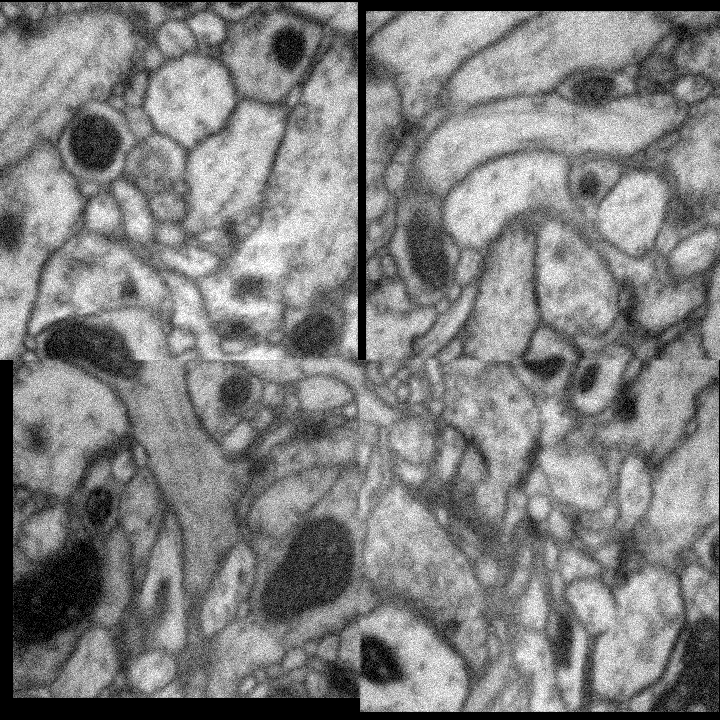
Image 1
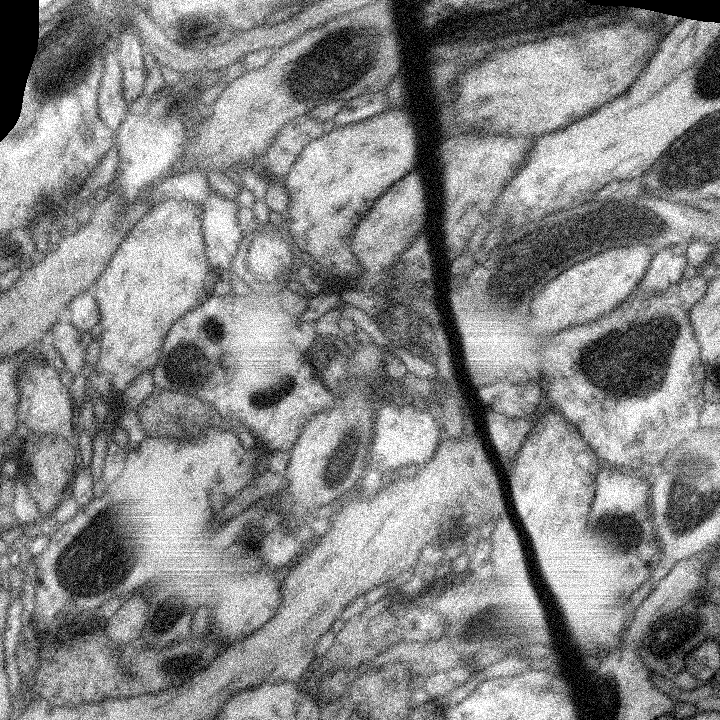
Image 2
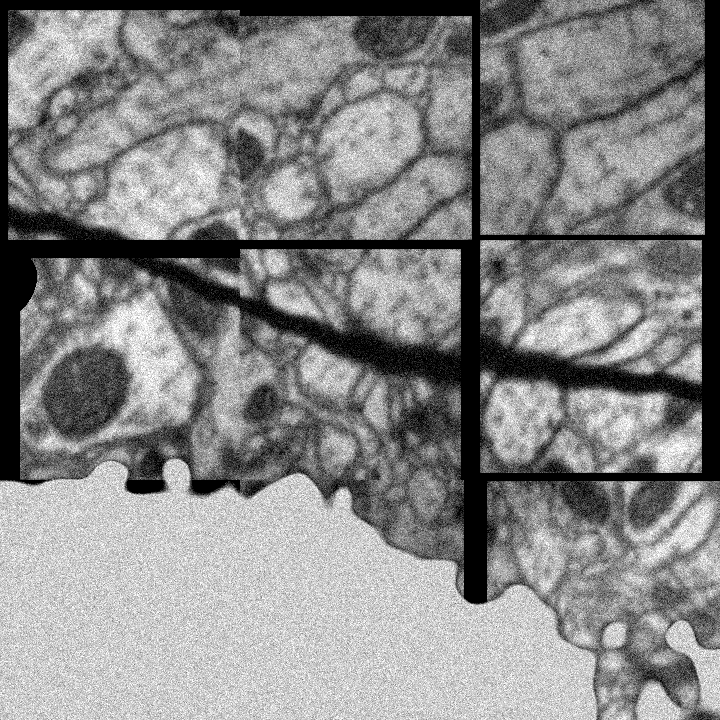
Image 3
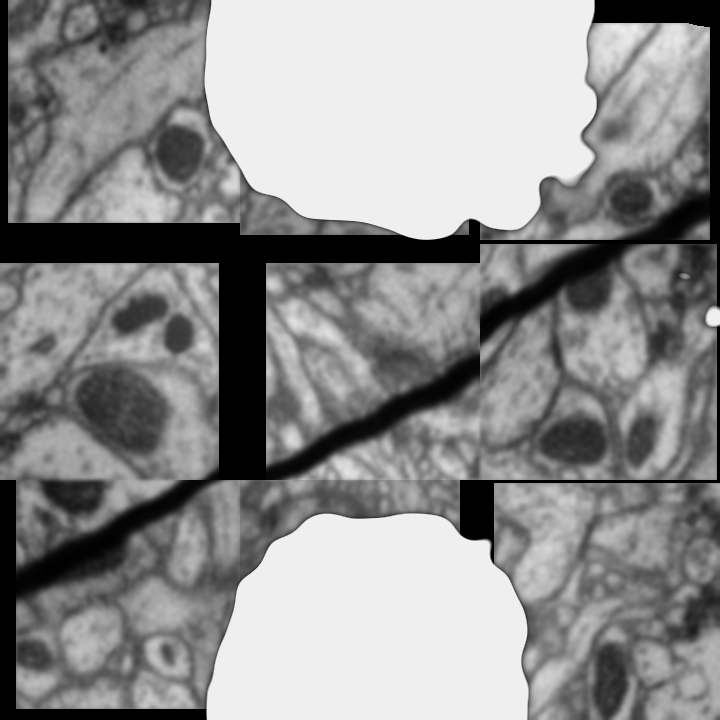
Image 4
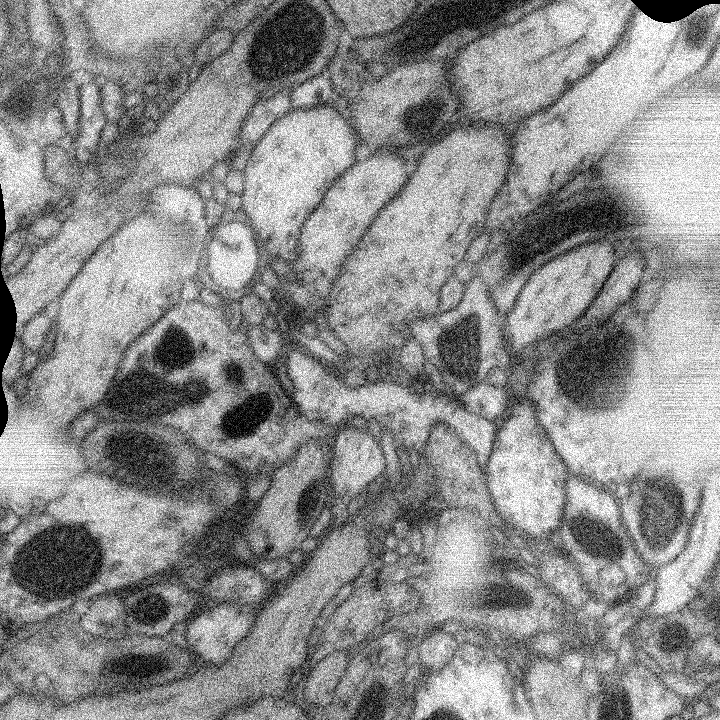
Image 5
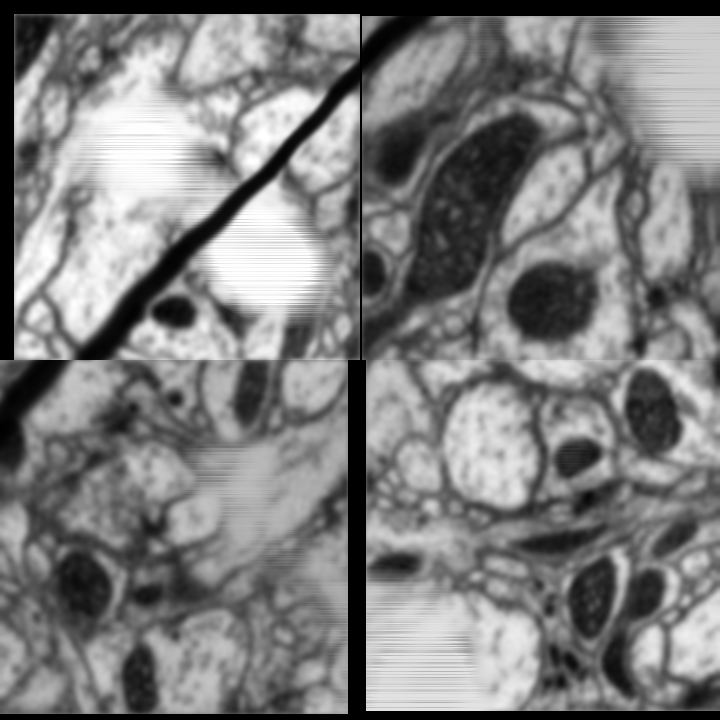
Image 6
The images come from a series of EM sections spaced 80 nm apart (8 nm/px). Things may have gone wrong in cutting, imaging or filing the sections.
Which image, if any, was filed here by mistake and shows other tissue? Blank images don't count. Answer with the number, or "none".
none

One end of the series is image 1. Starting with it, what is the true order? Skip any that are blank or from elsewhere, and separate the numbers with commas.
1, 4, 3, 5, 2, 6

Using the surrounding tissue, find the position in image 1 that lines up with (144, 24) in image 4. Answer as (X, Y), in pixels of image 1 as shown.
(44, 12)

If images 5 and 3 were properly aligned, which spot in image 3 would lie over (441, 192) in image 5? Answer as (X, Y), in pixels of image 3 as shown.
(494, 176)

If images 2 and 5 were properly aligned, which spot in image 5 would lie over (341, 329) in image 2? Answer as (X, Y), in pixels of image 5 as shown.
(303, 338)

